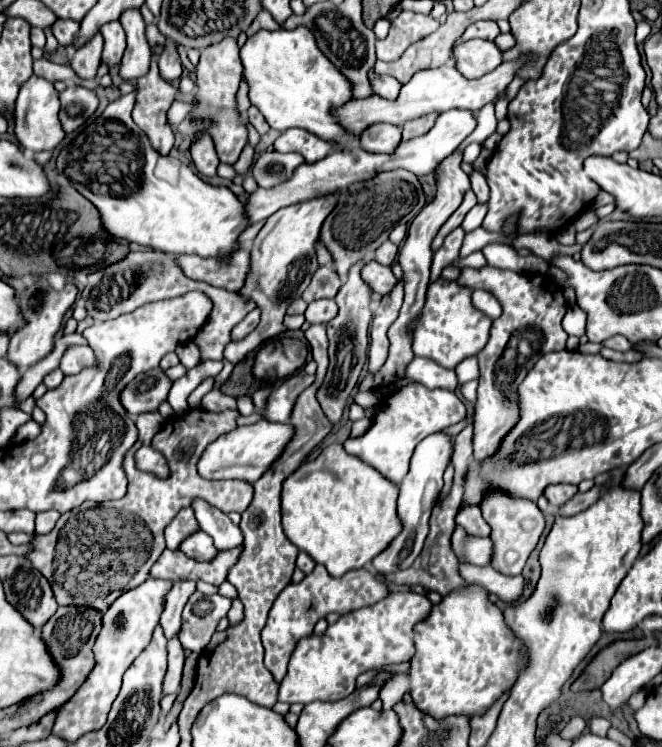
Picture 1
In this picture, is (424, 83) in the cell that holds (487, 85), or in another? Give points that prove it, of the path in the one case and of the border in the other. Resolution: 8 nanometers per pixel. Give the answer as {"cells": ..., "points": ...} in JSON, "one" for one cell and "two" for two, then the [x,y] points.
{"cells":"one","points":[[455,90]]}

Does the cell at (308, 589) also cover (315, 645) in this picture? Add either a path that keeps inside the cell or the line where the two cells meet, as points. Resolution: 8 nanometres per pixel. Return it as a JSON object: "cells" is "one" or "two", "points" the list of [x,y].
{"cells":"two","points":[[279,683],[282,683],[282,680],[286,677],[290,658],[298,642],[301,639],[310,637],[313,633]]}

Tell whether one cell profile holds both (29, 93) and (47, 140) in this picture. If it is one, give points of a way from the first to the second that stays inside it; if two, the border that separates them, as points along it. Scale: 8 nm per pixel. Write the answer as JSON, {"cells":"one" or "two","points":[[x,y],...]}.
{"cells":"one","points":[[45,117]]}

